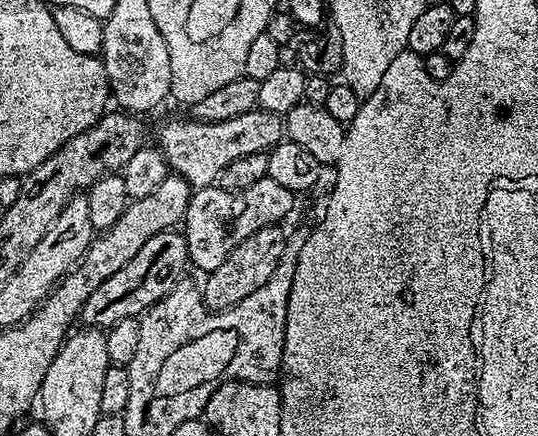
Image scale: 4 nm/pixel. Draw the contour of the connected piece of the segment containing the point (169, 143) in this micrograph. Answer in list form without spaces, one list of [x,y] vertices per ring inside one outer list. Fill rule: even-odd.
[[[261,109],[246,111],[240,116],[230,117],[229,120],[218,120],[214,122],[200,122],[193,117],[186,119],[172,119],[160,131],[160,140],[158,146],[164,153],[164,159],[168,162],[169,168],[175,174],[180,175],[186,180],[189,187],[199,189],[202,187],[213,186],[218,177],[218,173],[222,173],[222,169],[226,169],[226,165],[230,165],[230,161],[238,161],[238,157],[246,157],[246,153],[258,153],[259,151],[268,151],[281,142],[282,139],[282,119],[279,114]]]

